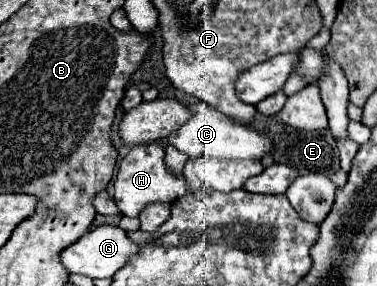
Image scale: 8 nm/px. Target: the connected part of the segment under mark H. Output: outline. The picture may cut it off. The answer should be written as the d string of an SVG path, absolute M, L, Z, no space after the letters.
M161 143L151 145L135 145L119 165L119 171L115 175L115 203L119 205L121 213L127 217L139 217L139 213L151 205L151 203L173 203L189 193L187 181L183 175L175 175L165 165L165 149Z

